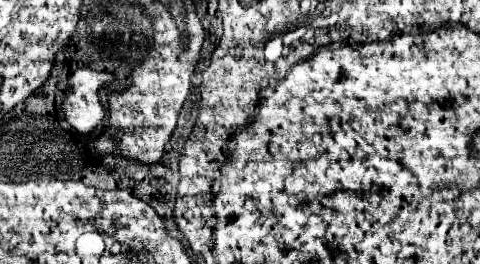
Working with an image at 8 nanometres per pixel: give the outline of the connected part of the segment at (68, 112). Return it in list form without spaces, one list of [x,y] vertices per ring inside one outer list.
[[[75,69],[69,75],[61,111],[77,135],[87,137],[103,123],[107,111],[101,105],[99,91],[113,81],[111,73],[93,69]]]

